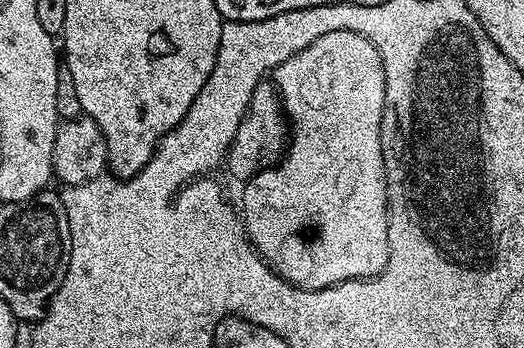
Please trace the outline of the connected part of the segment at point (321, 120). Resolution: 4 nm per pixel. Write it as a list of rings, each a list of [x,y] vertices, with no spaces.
[[[327,32],[327,36],[319,36],[313,44],[307,44],[301,52],[283,60],[277,69],[272,71],[272,81],[280,97],[280,103],[284,114],[292,117],[296,122],[296,138],[294,138],[293,150],[288,162],[281,166],[280,170],[273,170],[262,174],[245,195],[245,204],[239,209],[243,219],[243,227],[249,236],[250,242],[255,240],[261,250],[268,254],[269,261],[293,279],[294,286],[301,290],[326,290],[328,286],[340,286],[343,282],[354,280],[368,280],[376,278],[385,271],[387,256],[389,255],[389,241],[387,240],[387,224],[389,223],[389,209],[387,208],[387,192],[385,191],[385,165],[381,155],[381,117],[385,107],[385,69],[383,60],[371,44],[363,36],[355,32]]]

